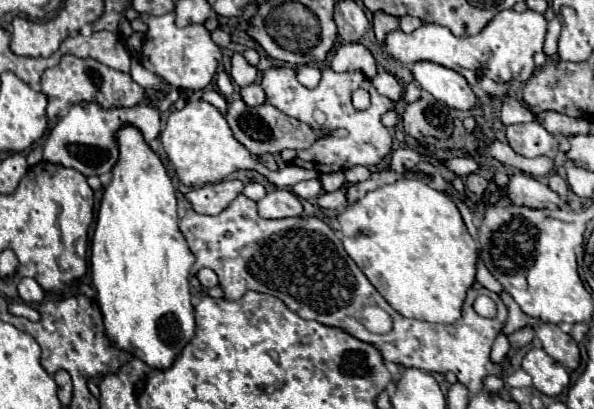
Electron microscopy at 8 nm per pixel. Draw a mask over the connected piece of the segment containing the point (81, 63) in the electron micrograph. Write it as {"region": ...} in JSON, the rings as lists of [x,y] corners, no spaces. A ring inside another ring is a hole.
{"region":[[[73,54],[61,56],[55,68],[47,68],[41,78],[41,90],[47,94],[47,116],[55,118],[79,102],[97,102],[103,108],[131,108],[145,100],[145,90],[131,78],[131,74],[117,72],[93,58],[77,58]]]}

